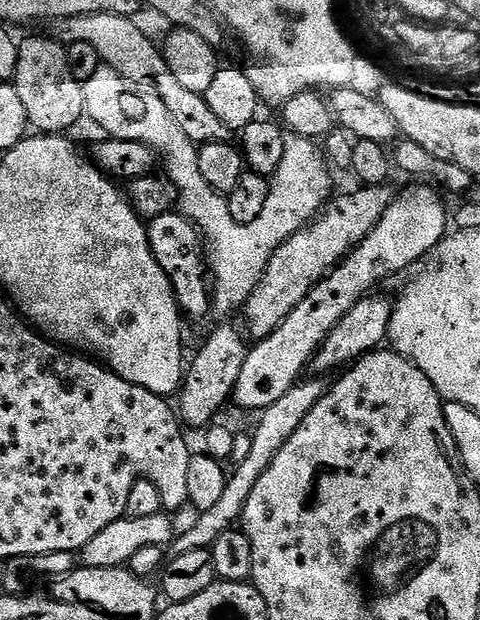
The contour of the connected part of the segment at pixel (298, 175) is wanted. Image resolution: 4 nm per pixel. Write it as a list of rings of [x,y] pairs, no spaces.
[[[100,65],[99,71],[93,76],[89,76],[89,80],[83,83],[83,109],[86,117],[92,118],[104,130],[102,132],[104,135],[130,142],[140,142],[158,152],[162,157],[163,154],[167,157],[165,174],[175,188],[178,213],[186,216],[194,226],[198,226],[205,239],[205,257],[210,277],[213,279],[213,306],[216,311],[220,310],[223,314],[233,313],[238,306],[239,309],[246,307],[253,288],[257,288],[267,266],[271,263],[273,252],[277,252],[277,248],[281,244],[285,244],[285,240],[293,237],[298,230],[314,222],[332,197],[331,174],[333,175],[333,170],[324,151],[320,147],[318,150],[315,147],[318,145],[312,139],[288,133],[285,140],[287,149],[285,160],[281,160],[281,168],[277,168],[277,172],[272,174],[269,179],[271,187],[269,188],[269,200],[265,200],[265,212],[261,212],[261,216],[257,216],[257,220],[253,220],[253,224],[237,224],[237,220],[233,220],[233,216],[229,216],[226,197],[215,193],[213,188],[209,188],[209,184],[205,184],[205,176],[201,176],[201,172],[197,168],[199,147],[193,140],[189,140],[189,136],[185,136],[185,132],[181,132],[181,127],[174,122],[173,116],[169,116],[165,104],[161,104],[161,100],[157,100],[155,94],[129,85],[120,74],[113,72],[113,68]]]

